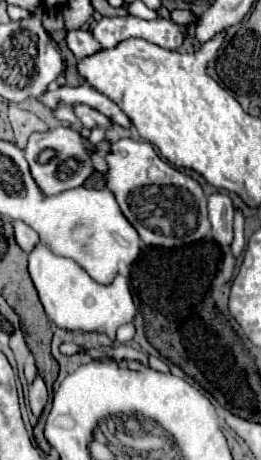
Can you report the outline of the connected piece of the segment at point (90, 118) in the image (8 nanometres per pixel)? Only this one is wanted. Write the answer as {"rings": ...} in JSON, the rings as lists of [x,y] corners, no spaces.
{"rings":[[[75,105],[73,111],[75,111],[77,119],[79,119],[87,129],[93,129],[93,127],[109,129],[109,127],[111,127],[111,121],[109,121],[103,113],[99,113],[99,111],[95,111],[95,109],[87,107],[87,105]]]}

